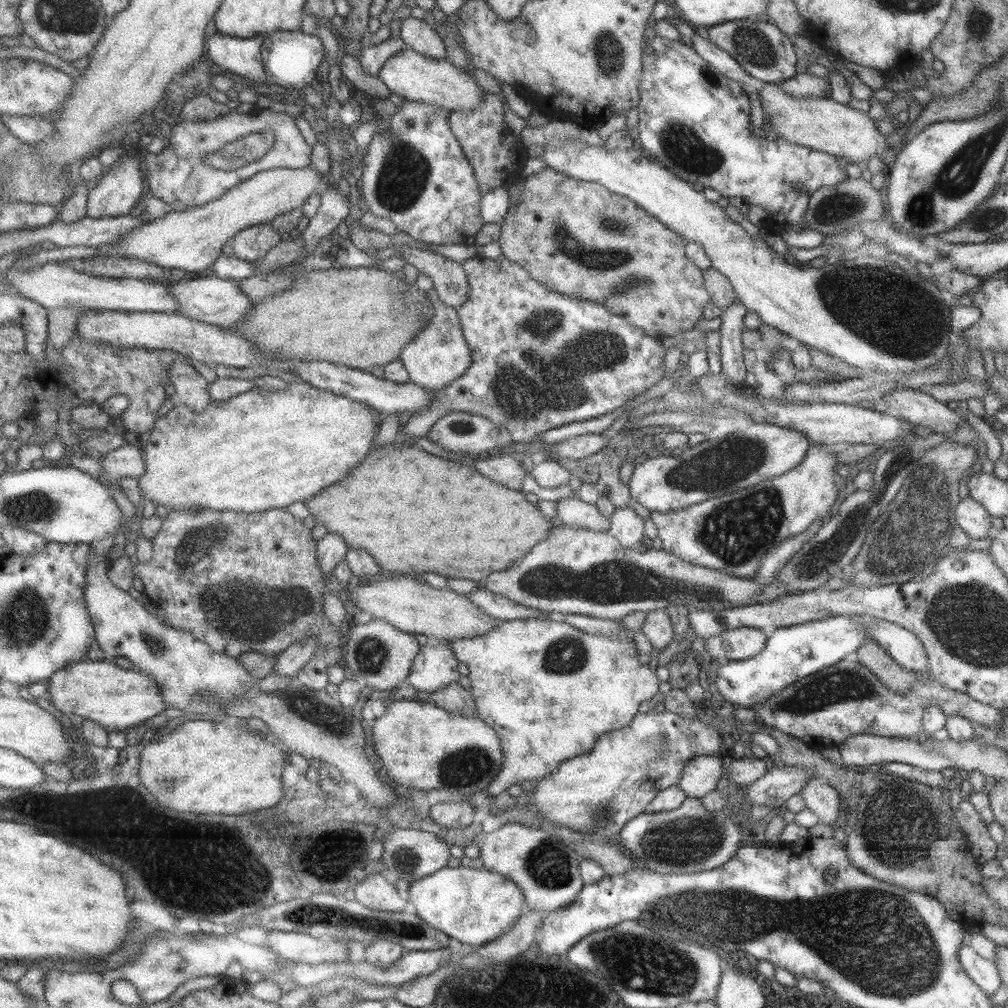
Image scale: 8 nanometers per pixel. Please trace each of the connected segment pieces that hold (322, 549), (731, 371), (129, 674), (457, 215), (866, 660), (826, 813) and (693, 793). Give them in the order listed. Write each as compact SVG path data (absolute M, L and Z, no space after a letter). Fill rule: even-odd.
M327 533L317 548L317 559L323 567L323 575L328 579L328 585L332 585L332 577L337 565L346 558L349 552L349 544L345 537L339 533Z
M736 298L719 316L721 326L717 330L720 335L720 373L727 376L727 382L731 386L743 386L745 374L747 374L741 355L743 351L741 333L744 329L745 313L745 306L742 306Z
M108 657L93 662L88 658L58 671L49 680L48 695L55 708L63 714L81 716L83 720L89 719L105 726L110 732L126 731L129 728L141 725L153 716L161 715L168 706L165 703L164 691L158 686L155 678L144 674L139 669L127 670L114 664Z
M407 99L403 101L403 104L401 104L399 110L393 116L389 116L389 118L384 117L383 122L379 124L379 132L375 134L373 142L368 147L369 152L364 156L364 171L362 173L362 202L365 209L373 212L378 217L385 217L392 220L400 231L410 235L418 242L425 242L426 244L436 243L437 245L468 244L474 242L476 235L486 224L482 216L482 199L484 195L476 177L474 165L470 163L461 142L459 142L459 138L451 130L451 112L447 108L441 108L439 104L427 104L427 102L417 102L417 100Z
M873 639L865 640L853 657L894 694L904 694L917 680L912 671L895 663L886 650L880 648Z
M809 778L799 792L807 807L821 824L830 825L839 816L839 805L842 800L838 793L822 780Z
M705 754L693 757L682 770L678 788L686 797L699 799L713 791L717 780L723 774L720 759L721 756L705 756Z

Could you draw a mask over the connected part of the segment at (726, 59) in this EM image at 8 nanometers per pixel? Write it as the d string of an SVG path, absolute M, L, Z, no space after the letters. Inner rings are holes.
M697 30L690 40L695 53L727 78L740 84L749 82L749 74L743 71L741 65L737 64L737 61L729 56L727 52L721 50L721 48L715 46L713 42L707 39L701 30Z

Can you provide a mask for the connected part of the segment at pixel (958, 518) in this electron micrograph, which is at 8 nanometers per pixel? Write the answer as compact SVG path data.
M970 496L959 499L955 505L955 522L969 539L986 538L993 531L990 515Z

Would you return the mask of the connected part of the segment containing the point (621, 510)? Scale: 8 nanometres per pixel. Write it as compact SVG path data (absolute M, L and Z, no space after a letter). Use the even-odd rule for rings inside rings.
M631 506L617 507L609 516L608 532L611 533L623 547L636 548L643 536L643 522Z

